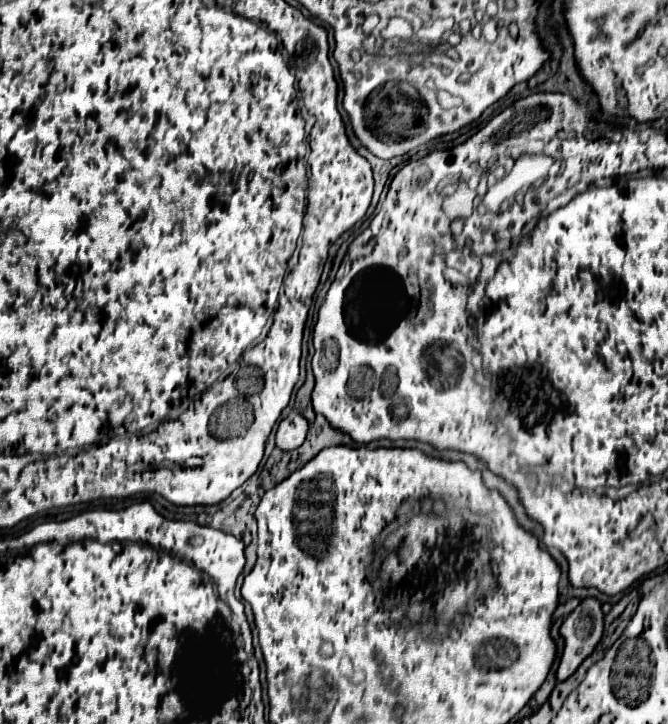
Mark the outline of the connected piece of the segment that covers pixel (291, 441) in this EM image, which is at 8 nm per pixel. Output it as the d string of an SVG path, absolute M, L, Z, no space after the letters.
M292 411L278 425L278 431L276 431L276 447L280 451L294 451L294 449L298 449L304 443L306 431L308 431L308 421L300 413Z

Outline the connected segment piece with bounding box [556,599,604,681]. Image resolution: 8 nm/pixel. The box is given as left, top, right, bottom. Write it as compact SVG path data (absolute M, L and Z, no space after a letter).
M584 599L562 623L560 635L564 637L564 651L556 671L556 681L566 681L594 651L602 637L602 625L604 615L596 599Z

